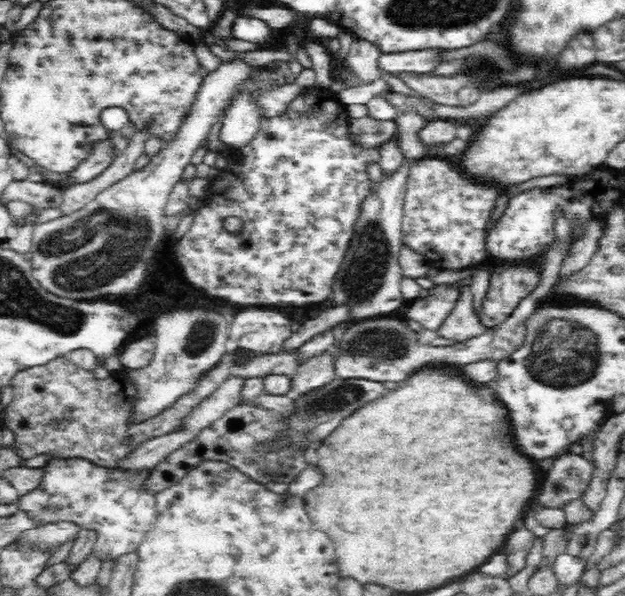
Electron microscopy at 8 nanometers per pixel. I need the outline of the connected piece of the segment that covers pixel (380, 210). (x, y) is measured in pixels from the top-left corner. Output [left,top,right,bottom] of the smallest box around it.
[330,112,467,320]

